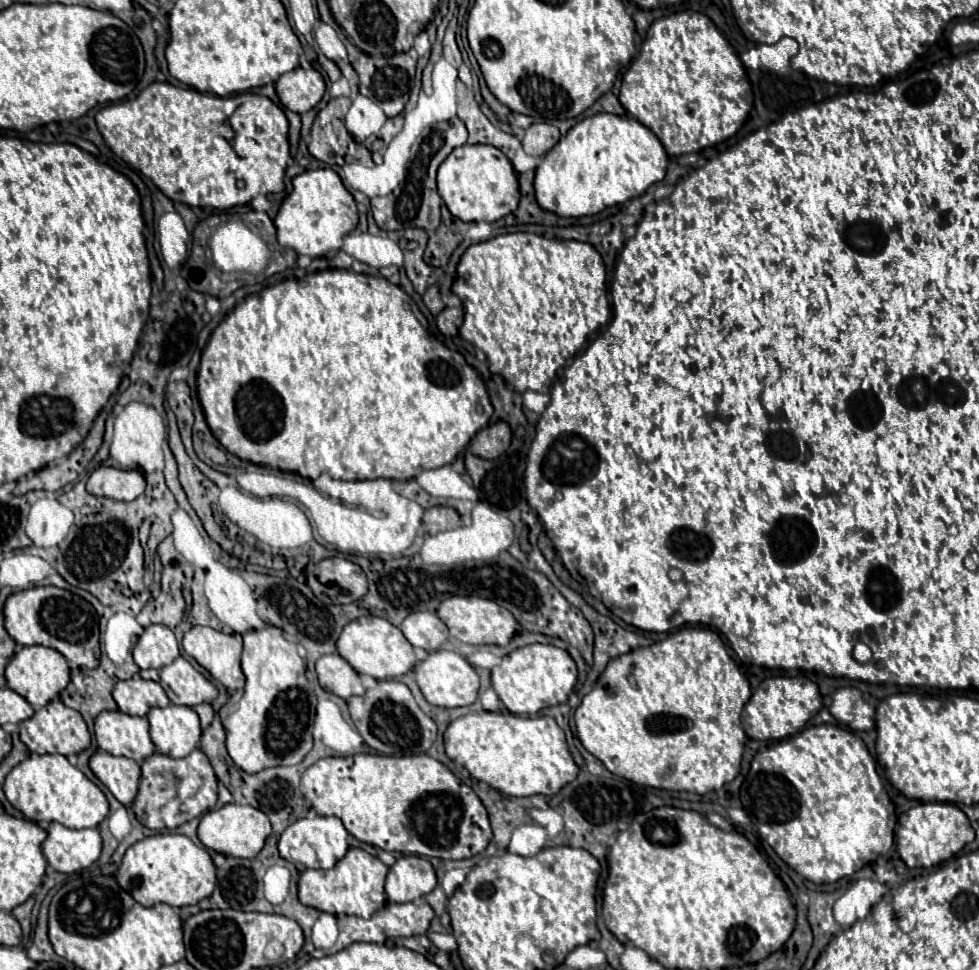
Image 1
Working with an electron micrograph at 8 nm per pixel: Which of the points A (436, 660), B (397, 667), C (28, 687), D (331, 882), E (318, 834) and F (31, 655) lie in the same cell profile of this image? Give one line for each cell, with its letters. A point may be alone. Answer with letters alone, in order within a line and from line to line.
A
B
C F
D
E

